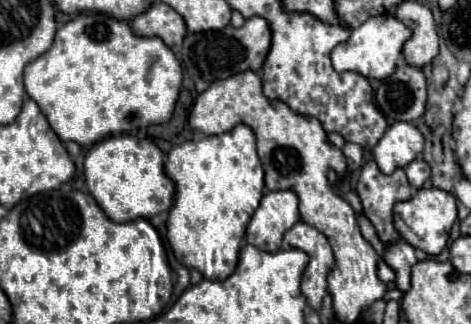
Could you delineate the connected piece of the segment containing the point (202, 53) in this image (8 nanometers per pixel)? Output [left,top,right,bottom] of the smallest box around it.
[183,16,271,82]

